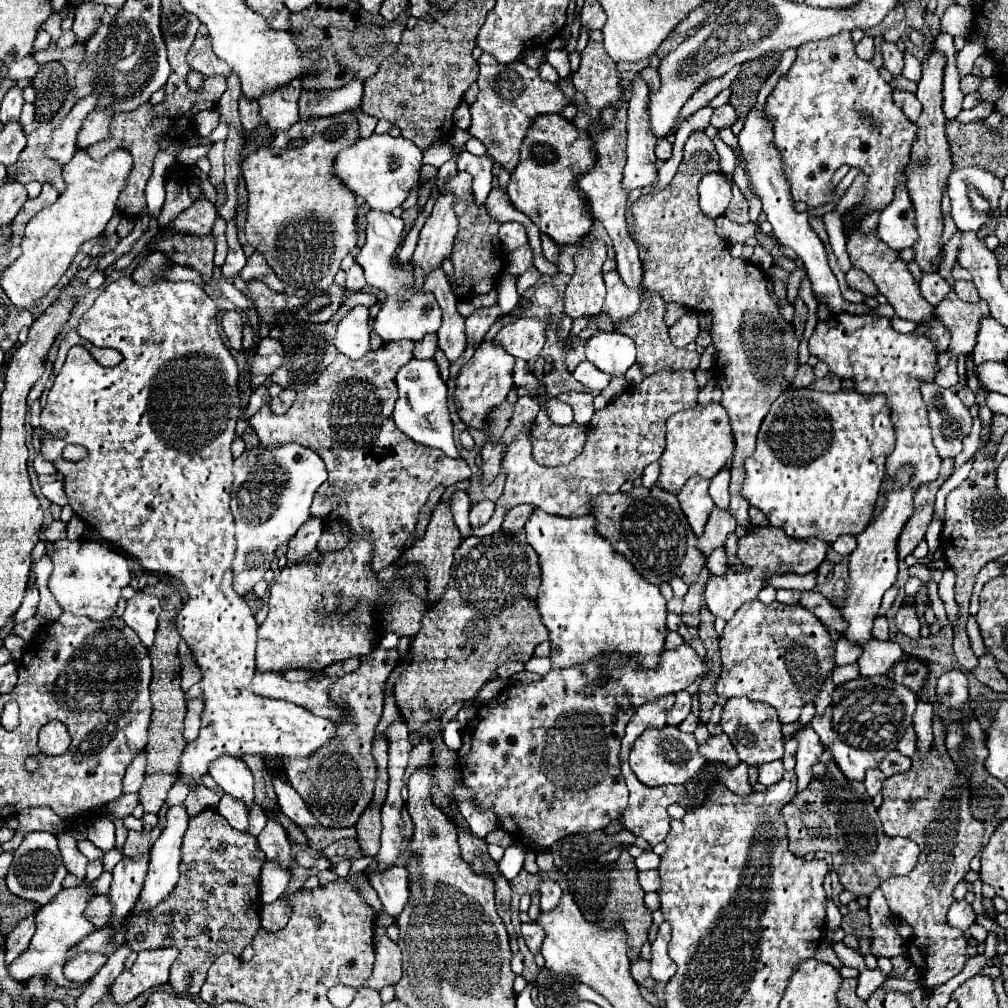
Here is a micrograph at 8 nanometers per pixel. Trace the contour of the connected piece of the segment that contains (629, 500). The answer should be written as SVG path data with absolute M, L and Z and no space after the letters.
M653 485L649 489L633 489L627 495L601 495L591 505L593 509L589 513L595 517L595 531L605 537L613 545L615 553L623 555L645 581L653 585L661 585L671 577L681 577L689 585L697 581L707 557L701 557L697 537L691 531L675 495Z

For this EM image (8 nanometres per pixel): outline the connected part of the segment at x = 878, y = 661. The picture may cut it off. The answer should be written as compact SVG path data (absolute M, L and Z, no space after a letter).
M871 639L863 645L863 655L859 657L857 663L859 663L861 675L873 677L873 675L885 675L901 657L903 657L903 651L897 643Z

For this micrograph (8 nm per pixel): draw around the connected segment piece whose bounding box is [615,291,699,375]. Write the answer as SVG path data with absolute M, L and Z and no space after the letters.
M649 291L645 303L640 303L639 313L633 315L631 319L623 321L615 331L619 333L625 333L629 335L635 345L637 345L637 363L641 365L643 373L645 375L653 375L653 373L659 373L661 369L689 369L689 371L695 371L699 367L699 353L691 353L687 349L679 349L675 345L671 345L671 339L669 339L669 329L663 321L665 317L665 303L663 299Z

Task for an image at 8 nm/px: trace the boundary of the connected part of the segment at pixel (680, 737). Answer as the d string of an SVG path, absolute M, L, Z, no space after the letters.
M677 727L665 729L647 729L635 743L629 753L629 765L637 779L647 787L661 787L667 783L685 783L687 779L695 777L699 769L707 765L705 757L697 753L697 741L693 735L679 731Z

